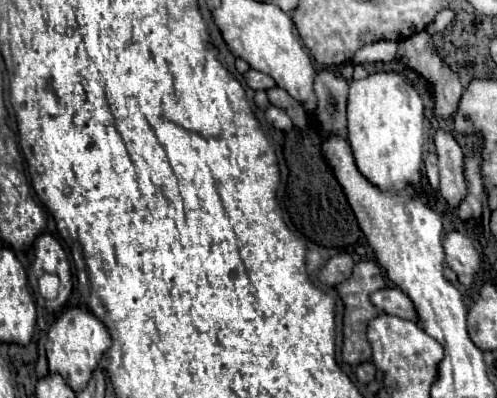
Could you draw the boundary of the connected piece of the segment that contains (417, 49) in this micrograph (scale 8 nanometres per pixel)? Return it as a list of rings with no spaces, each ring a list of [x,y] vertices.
[[[425,31],[415,33],[415,35],[411,35],[409,39],[399,41],[399,51],[397,51],[397,53],[399,53],[399,59],[397,59],[397,61],[399,61],[403,67],[415,71],[417,75],[421,75],[421,77],[429,83],[429,87],[431,87],[431,91],[433,91],[433,109],[435,109],[437,117],[441,117],[441,119],[451,117],[451,115],[455,113],[457,105],[459,105],[459,97],[461,97],[461,93],[463,93],[463,85],[459,83],[457,73],[451,71],[449,65],[443,61],[443,57],[439,55],[439,49],[433,45],[431,37],[429,37]]]

